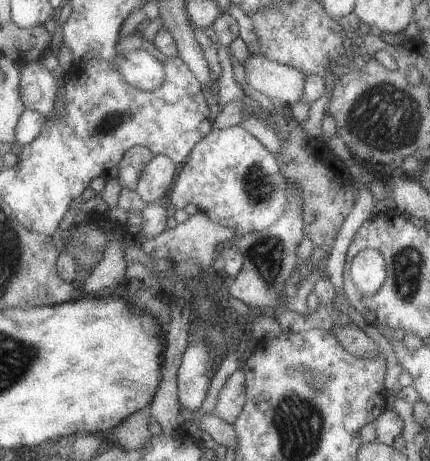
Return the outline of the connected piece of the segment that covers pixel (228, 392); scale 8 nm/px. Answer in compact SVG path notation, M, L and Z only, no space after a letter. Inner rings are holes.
M239 369L227 380L219 394L215 412L225 421L234 424L246 406L247 394L246 373Z

